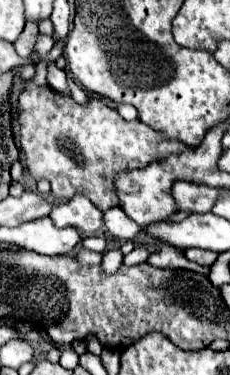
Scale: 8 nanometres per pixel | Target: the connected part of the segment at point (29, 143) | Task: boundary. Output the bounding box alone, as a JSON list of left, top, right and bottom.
[20,82,190,212]

